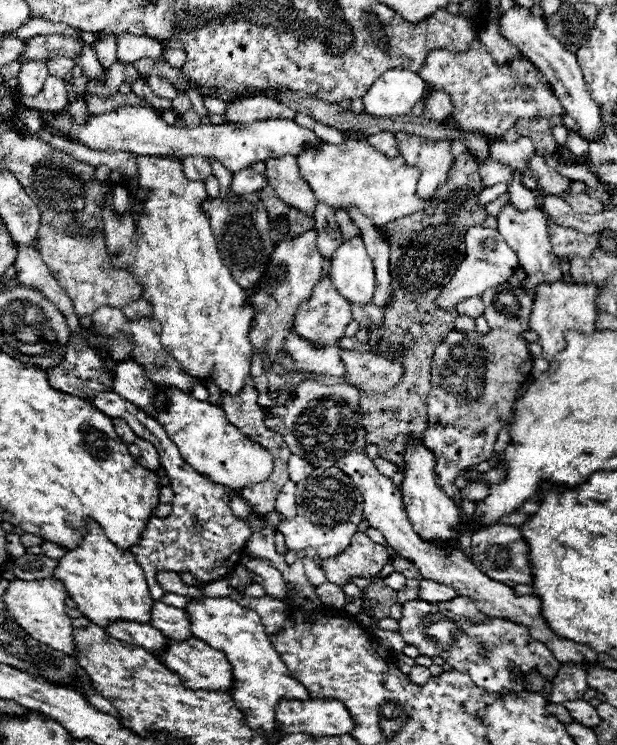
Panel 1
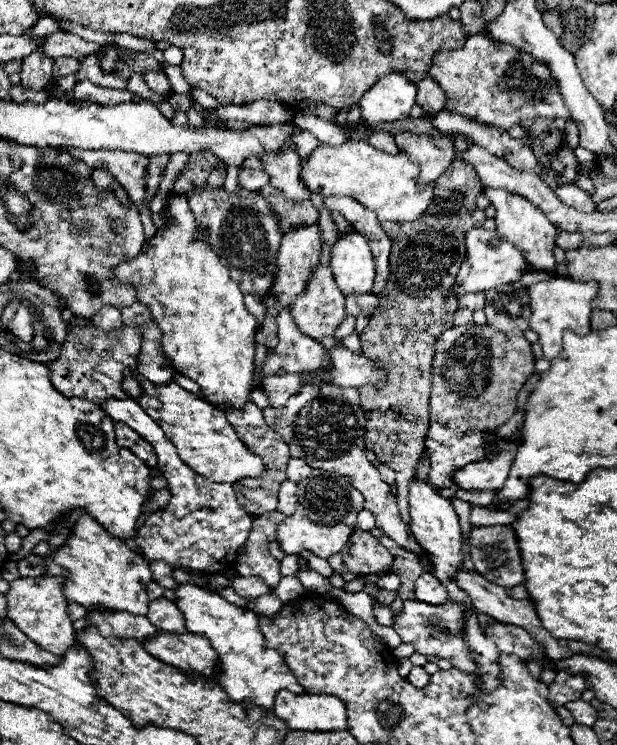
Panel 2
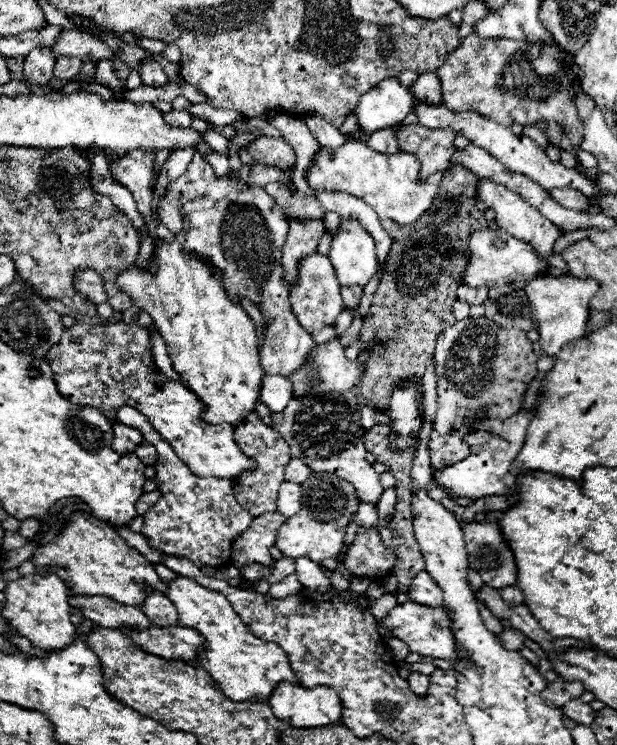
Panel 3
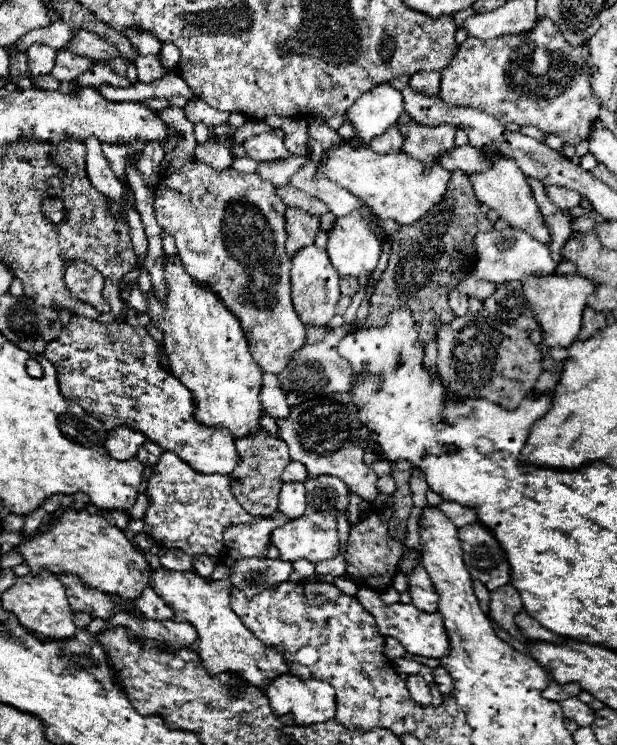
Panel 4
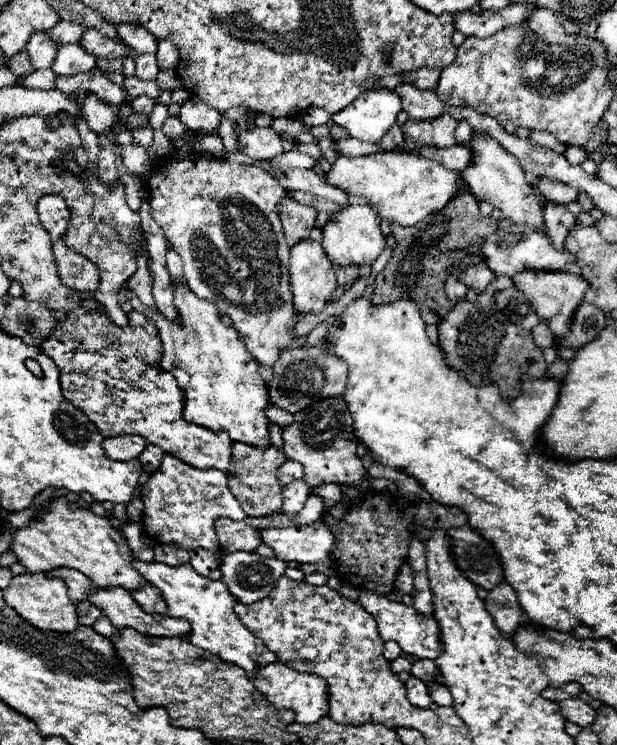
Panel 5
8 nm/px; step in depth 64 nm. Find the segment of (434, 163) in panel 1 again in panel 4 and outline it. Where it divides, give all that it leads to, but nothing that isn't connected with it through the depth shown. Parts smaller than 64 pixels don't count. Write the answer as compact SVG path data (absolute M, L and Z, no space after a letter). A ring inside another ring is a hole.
M408 122L400 126L404 136L402 152L424 160L426 166L436 162L436 156L454 148L454 134L456 126L440 124L440 126L422 126L416 122Z

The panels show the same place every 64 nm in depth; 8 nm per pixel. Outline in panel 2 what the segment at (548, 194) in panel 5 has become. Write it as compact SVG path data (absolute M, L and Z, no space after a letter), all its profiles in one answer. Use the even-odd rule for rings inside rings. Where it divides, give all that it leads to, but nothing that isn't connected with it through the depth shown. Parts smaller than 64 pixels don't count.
M562 186L554 190L556 196L560 196L560 200L564 200L564 204L580 210L580 212L594 212L596 204L590 200L590 194L580 190L578 186Z

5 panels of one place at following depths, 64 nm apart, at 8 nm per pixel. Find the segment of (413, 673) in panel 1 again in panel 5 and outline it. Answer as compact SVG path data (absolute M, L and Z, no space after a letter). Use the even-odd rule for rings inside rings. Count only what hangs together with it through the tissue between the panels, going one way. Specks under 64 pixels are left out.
M408 678L404 682L406 686L406 696L408 696L408 702L414 706L414 708L428 708L432 704L430 700L430 694L428 694L428 688L424 686L422 680L418 678Z

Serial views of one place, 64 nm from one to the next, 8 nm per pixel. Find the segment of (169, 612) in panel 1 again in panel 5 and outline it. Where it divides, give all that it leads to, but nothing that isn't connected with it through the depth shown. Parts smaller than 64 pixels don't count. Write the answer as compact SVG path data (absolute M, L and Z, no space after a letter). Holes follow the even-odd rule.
M144 584L144 588L136 590L136 594L132 594L134 600L146 610L146 612L158 612L158 614L166 614L166 604L160 596L160 592L152 586L152 584Z

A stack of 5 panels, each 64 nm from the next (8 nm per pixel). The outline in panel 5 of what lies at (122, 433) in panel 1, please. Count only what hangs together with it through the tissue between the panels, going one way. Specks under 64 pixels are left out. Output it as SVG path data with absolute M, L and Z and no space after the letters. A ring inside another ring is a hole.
M122 434L114 438L104 440L104 452L112 460L132 460L138 458L140 452L144 452L146 442L142 436L136 434Z

